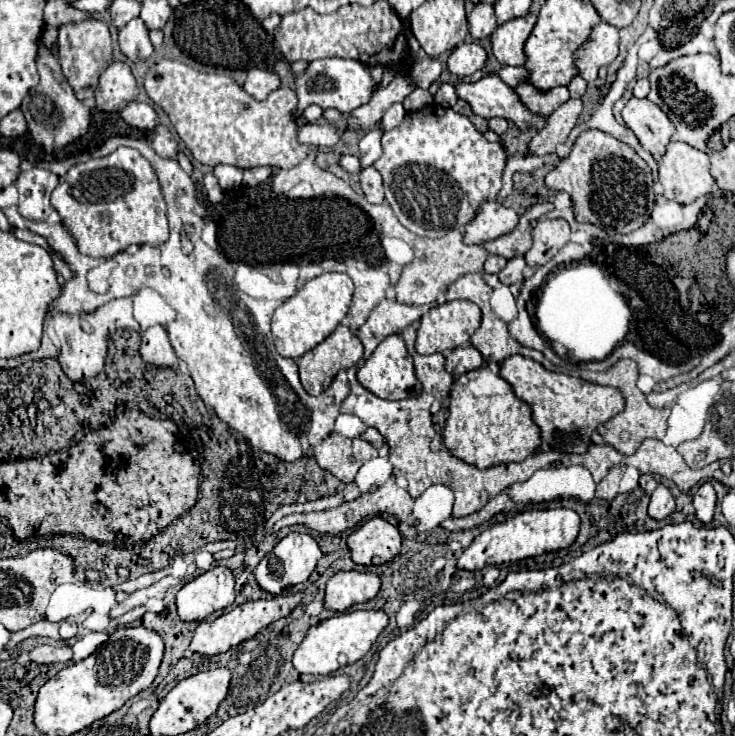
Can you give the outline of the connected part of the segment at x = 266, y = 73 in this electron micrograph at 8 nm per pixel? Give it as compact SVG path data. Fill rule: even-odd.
M252 68L248 70L248 78L244 82L244 90L256 98L256 100L266 100L270 92L280 88L280 80L274 72L270 70L260 70L260 68Z

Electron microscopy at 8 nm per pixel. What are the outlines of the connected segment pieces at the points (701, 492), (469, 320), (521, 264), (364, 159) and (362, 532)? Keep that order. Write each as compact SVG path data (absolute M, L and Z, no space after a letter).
M706 482L698 488L698 492L694 494L694 508L696 508L696 518L702 524L712 522L714 508L716 508L716 490L712 488L712 484Z
M452 300L446 304L434 306L420 320L418 338L416 338L416 352L418 354L436 354L436 352L446 352L446 350L454 350L458 346L464 346L470 340L470 336L478 330L480 320L482 320L480 308L470 300Z
M522 256L512 258L512 260L508 260L506 268L498 274L498 278L500 278L500 282L506 284L506 286L516 284L516 282L522 282L522 272L524 272L524 268L526 268L526 262L524 262Z
M374 128L366 132L366 136L360 140L360 168L372 166L382 156L380 138L382 138L382 130Z
M380 516L368 520L364 526L348 536L352 560L360 566L378 566L390 562L402 546L400 532Z

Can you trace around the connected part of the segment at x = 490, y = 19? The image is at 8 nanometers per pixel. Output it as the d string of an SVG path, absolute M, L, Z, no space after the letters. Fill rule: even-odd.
M476 4L468 18L468 28L470 28L470 36L476 40L488 38L498 28L496 16L494 16L494 6L492 4Z

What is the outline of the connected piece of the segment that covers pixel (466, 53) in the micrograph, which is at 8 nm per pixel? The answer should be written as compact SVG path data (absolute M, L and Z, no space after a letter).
M478 42L460 44L452 50L448 58L448 70L456 74L458 78L464 78L464 76L474 74L476 70L484 70L486 60L488 60L486 50Z

